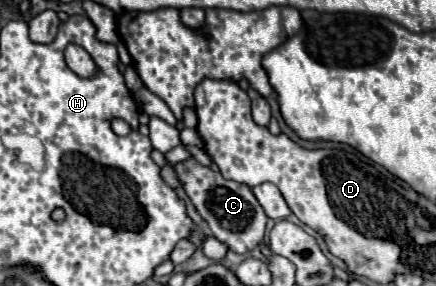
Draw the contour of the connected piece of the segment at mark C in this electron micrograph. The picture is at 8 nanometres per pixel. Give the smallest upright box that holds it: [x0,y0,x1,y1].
[175,157,267,253]

